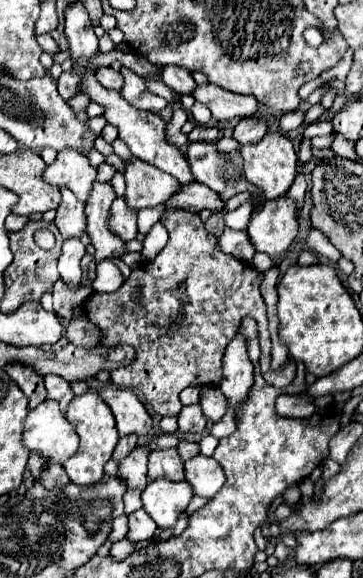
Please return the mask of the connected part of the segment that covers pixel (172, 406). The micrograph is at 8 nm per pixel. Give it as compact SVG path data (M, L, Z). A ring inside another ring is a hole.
M165 211L165 213L171 213L173 219L165 221L165 227L169 231L169 241L163 247L163 251L153 261L141 263L141 267L131 273L131 277L125 281L125 285L119 291L115 291L115 293L93 293L83 303L85 315L101 331L105 331L101 345L107 345L107 347L131 345L137 351L135 363L111 371L111 381L117 387L133 389L135 393L143 395L145 401L161 417L179 415L179 411L181 411L179 393L183 389L193 387L193 385L203 387L209 383L217 385L221 381L223 351L225 351L227 343L233 339L241 319L251 317L257 321L257 331L261 331L259 333L259 345L261 345L259 363L261 363L261 373L263 373L265 381L273 387L287 387L295 377L295 363L289 361L281 369L271 369L272 344L269 331L259 329L259 327L267 327L265 303L263 303L263 297L259 293L259 285L261 285L263 275L257 273L253 267L249 267L247 263L223 253L219 247L219 239L215 235L207 233L207 229L205 229L205 225L197 213L191 213L191 211ZM135 287L141 287L141 303L133 303L133 299L131 299ZM183 291L189 295L189 303L181 301Z

